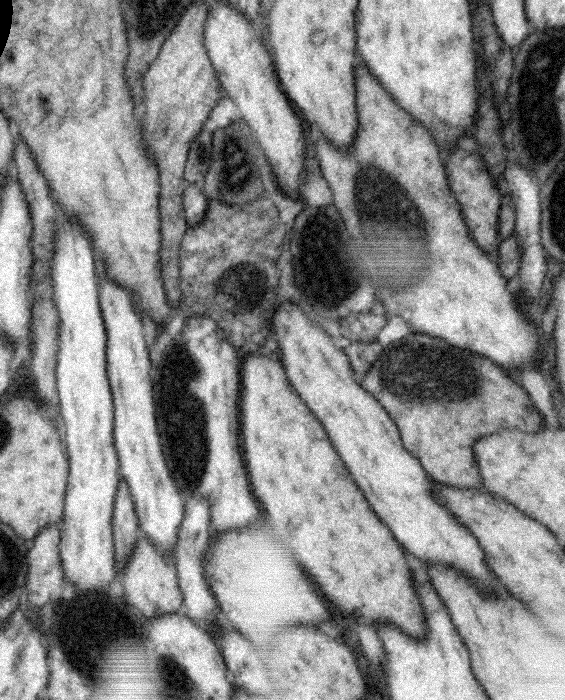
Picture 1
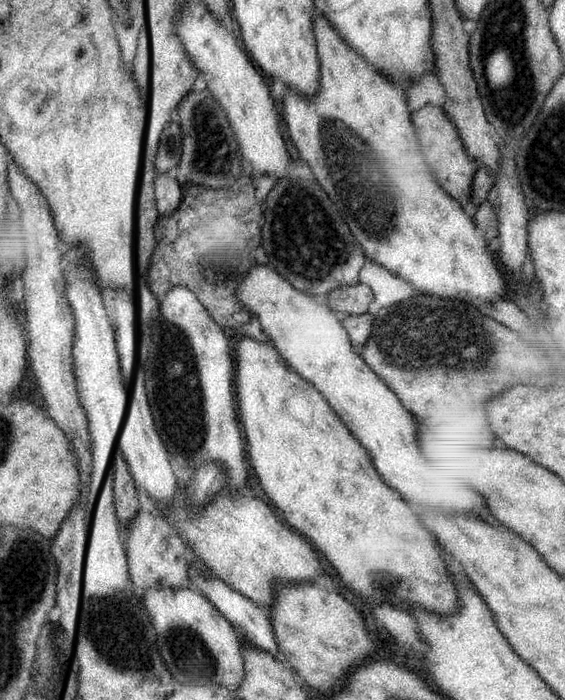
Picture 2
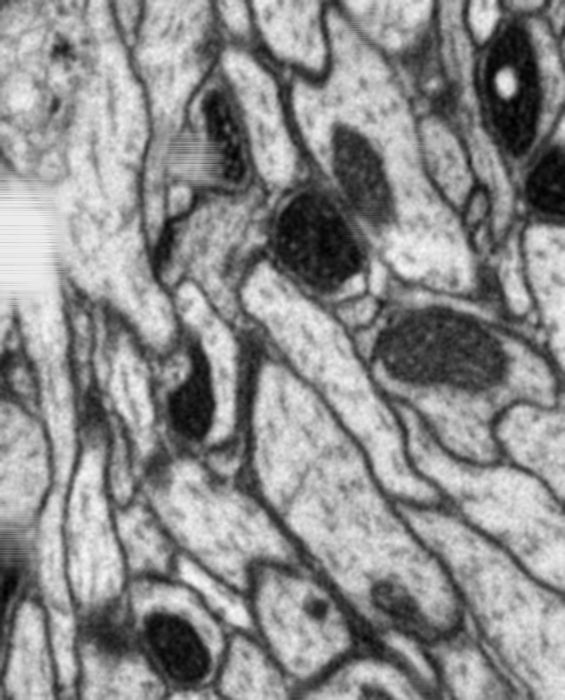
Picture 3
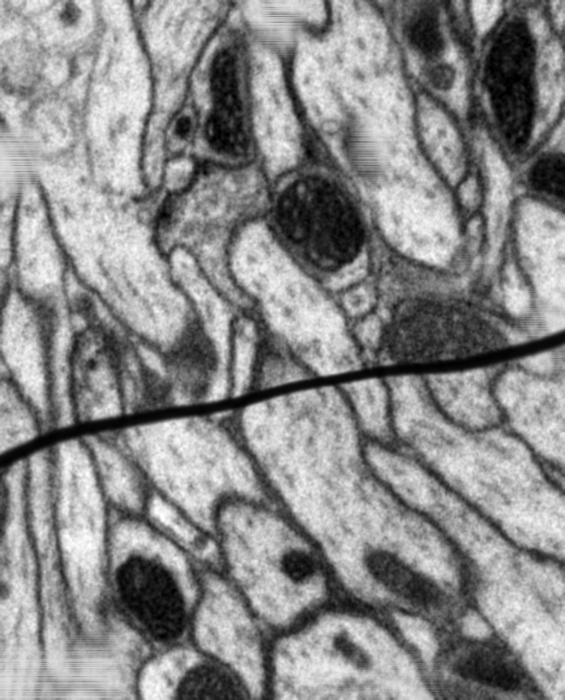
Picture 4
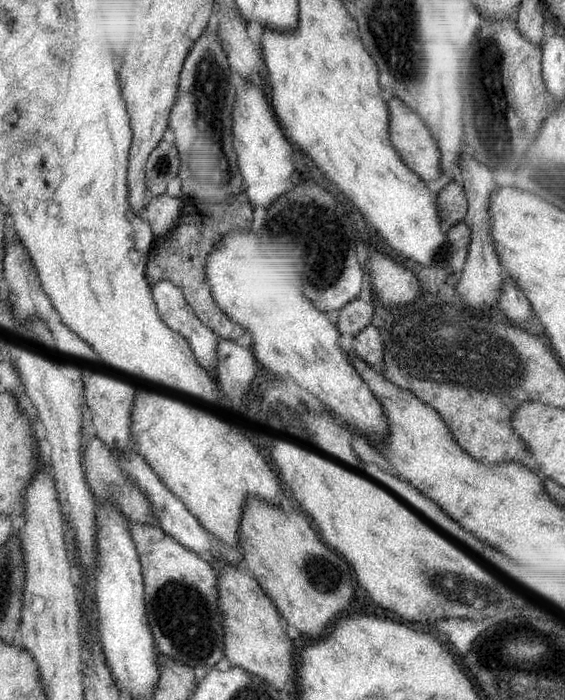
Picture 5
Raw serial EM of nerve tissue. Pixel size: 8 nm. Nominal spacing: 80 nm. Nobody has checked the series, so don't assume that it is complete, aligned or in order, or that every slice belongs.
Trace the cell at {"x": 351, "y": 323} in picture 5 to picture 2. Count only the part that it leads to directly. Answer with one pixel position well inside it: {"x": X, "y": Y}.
{"x": 355, "y": 299}

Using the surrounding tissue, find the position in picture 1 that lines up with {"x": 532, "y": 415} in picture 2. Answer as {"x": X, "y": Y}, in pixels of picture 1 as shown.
{"x": 529, "y": 464}

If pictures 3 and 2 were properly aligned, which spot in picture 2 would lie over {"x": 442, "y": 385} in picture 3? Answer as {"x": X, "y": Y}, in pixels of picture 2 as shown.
{"x": 445, "y": 376}

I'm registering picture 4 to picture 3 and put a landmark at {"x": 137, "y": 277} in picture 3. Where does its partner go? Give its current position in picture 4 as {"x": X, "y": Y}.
{"x": 134, "y": 247}

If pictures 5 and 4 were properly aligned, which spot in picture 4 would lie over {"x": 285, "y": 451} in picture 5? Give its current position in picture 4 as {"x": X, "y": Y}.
{"x": 260, "y": 434}

